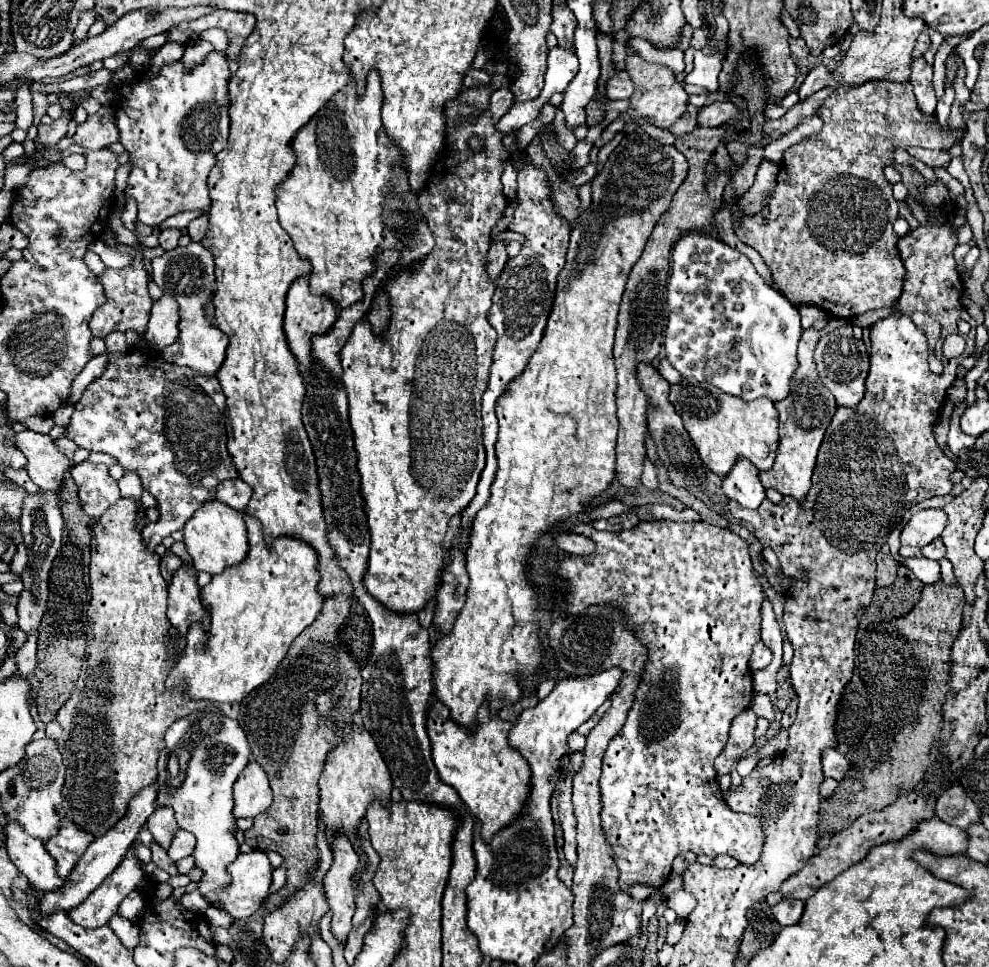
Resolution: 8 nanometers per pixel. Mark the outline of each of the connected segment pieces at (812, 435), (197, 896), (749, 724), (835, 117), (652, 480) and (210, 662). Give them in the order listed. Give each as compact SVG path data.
M815 328L803 330L801 342L799 342L799 354L797 354L799 366L797 366L797 372L791 380L789 396L785 400L775 402L775 408L779 412L781 448L777 452L775 464L769 470L759 472L759 480L765 488L773 488L785 496L787 494L795 496L797 500L803 500L811 488L811 474L813 474L817 450L819 450L819 444L823 440L825 428L829 426L829 420L833 418L835 408L837 408L833 394L821 384L819 374L815 370L813 350L815 350L821 336L823 336L821 330L815 330Z
M198 890L185 893L181 898L181 902L185 908L190 909L193 912L199 912L200 914L204 914L209 907Z
M751 708L741 712L731 724L731 736L725 750L715 760L717 774L729 774L731 766L739 756L743 756L753 746L753 730L757 724L757 716Z
M875 80L855 88L839 86L817 112L823 120L821 132L785 150L777 186L769 194L767 206L757 214L743 216L739 224L737 218L741 216L741 208L731 208L735 236L761 254L775 288L787 296L791 304L813 304L833 318L851 320L857 314L893 306L897 296L901 296L905 266L897 252L899 236L893 232L899 204L893 198L893 184L885 182L883 168L893 164L893 152L897 148L909 150L911 146L921 146L929 150L949 150L961 136L961 132L953 130L943 132L937 120L927 122L917 110L909 82Z
M645 458L645 468L643 468L641 482L649 490L655 490L659 486L659 482L657 482L657 468L655 468L655 464L649 458Z
M243 514L249 536L249 552L241 564L225 568L221 574L211 578L211 584L201 588L201 600L205 600L207 620L203 624L193 624L187 634L187 646L179 660L179 664L169 672L167 688L179 686L189 698L195 700L213 700L213 702L235 702L243 700L251 690L261 686L269 676L277 670L279 662L287 654L291 642L317 618L321 612L323 596L317 586L321 576L317 574L317 552L313 552L311 544L297 536L275 538L271 548L263 542L261 524L253 520L253 516Z

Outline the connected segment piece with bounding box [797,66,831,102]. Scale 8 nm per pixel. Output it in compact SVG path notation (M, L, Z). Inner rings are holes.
M817 66L817 68L813 68L813 70L807 74L807 78L803 80L801 88L797 90L799 100L803 102L803 100L807 100L811 94L815 94L817 90L821 90L823 84L825 84L825 80L827 80L829 76L831 76L831 72L829 72L825 66Z

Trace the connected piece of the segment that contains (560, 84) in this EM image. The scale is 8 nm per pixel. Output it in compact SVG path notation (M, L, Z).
M555 46L549 50L547 58L547 72L545 72L545 86L541 90L541 100L547 102L553 94L553 88L567 88L569 82L575 78L579 70L579 60L573 50Z

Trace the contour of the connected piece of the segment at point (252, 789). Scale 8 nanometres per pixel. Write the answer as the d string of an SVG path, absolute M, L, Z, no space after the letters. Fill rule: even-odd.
M251 760L243 768L241 776L233 784L233 798L235 798L235 806L233 806L235 819L247 818L247 816L253 818L271 806L273 796L267 782L267 774L255 760Z

